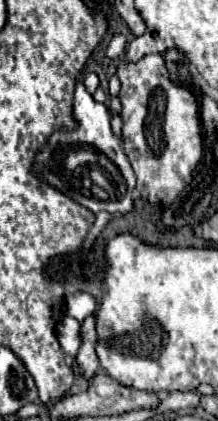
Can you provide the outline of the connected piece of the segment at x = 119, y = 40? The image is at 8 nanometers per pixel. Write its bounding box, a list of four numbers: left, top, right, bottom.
[106,34,127,58]

